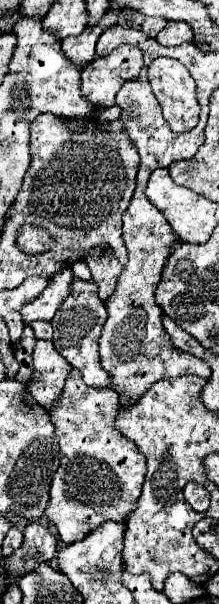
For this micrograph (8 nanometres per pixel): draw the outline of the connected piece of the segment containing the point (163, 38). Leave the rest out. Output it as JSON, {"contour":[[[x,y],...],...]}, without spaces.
{"contour":[[[168,21],[168,25],[158,33],[156,41],[164,47],[176,47],[182,43],[190,43],[194,37],[192,27],[184,21]]]}

